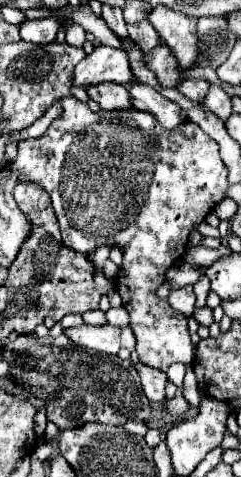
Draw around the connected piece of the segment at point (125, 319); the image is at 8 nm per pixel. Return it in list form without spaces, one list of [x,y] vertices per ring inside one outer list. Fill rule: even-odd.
[[[119,306],[119,308],[109,308],[109,310],[105,312],[105,318],[107,318],[109,324],[121,326],[121,328],[129,326],[129,312],[127,312],[123,306]]]

